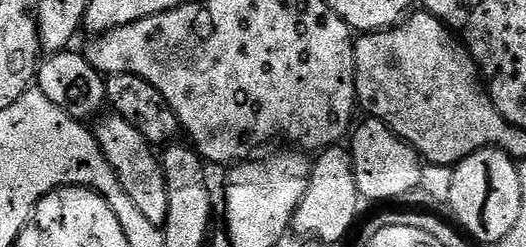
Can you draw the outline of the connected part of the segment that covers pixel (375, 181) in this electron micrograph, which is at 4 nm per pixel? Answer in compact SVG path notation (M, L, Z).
M365 118L352 129L347 148L353 157L355 186L362 201L397 200L421 187L423 161L411 145L394 134L382 120Z

